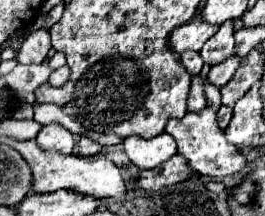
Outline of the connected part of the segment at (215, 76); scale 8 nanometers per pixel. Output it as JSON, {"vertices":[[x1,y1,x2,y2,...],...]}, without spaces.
{"vertices":[[230,56,226,62,212,66,210,72,208,72,210,84,214,84,214,86,218,86,218,88,224,86,224,84,234,76,238,64,240,64,240,58,238,58,238,56]]}

